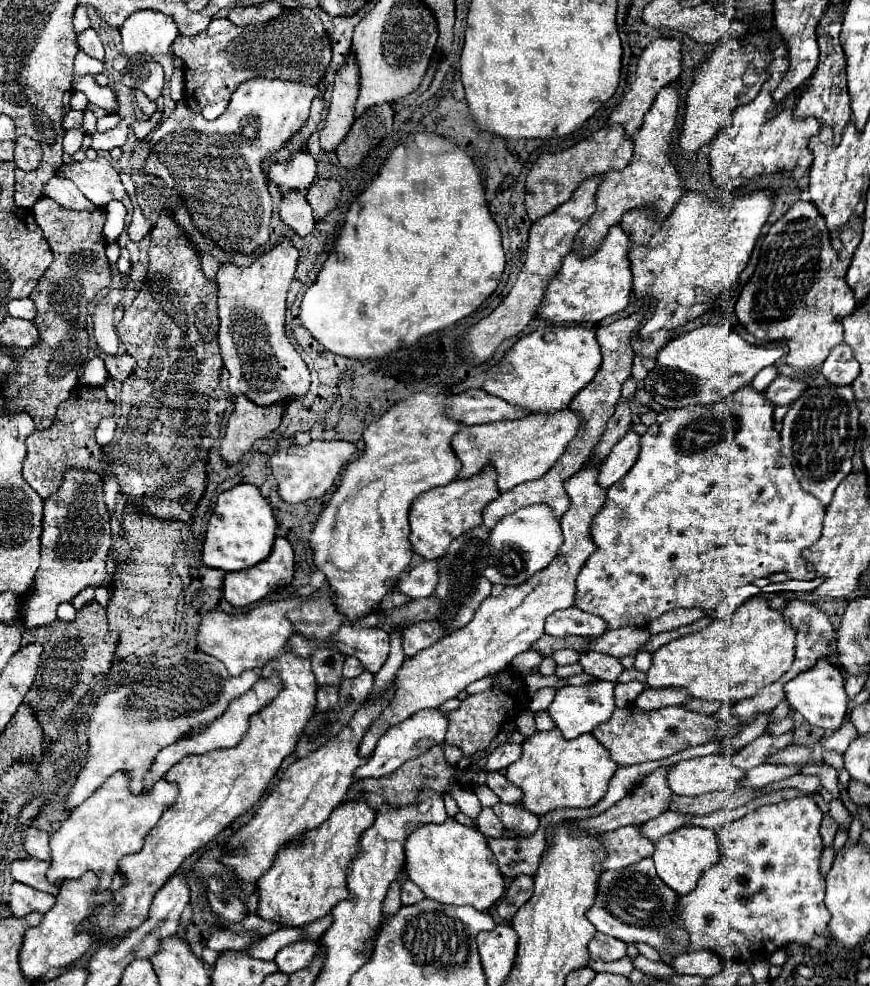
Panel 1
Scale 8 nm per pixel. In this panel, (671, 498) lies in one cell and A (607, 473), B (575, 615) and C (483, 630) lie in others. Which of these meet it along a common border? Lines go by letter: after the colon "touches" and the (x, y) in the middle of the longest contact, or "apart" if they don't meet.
A: touches (632, 466)
B: touches (592, 613)
C: touches (594, 543)

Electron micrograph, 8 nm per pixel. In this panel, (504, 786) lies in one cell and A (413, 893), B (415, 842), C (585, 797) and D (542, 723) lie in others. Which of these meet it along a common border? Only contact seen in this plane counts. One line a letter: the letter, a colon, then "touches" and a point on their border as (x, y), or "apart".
A: apart
B: apart
C: touches (518, 787)
D: apart

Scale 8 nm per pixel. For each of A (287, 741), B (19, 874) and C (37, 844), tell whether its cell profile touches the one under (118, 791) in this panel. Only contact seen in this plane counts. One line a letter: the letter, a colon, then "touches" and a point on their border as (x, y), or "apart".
A: touches (156, 824)
B: touches (48, 878)
C: touches (50, 848)

